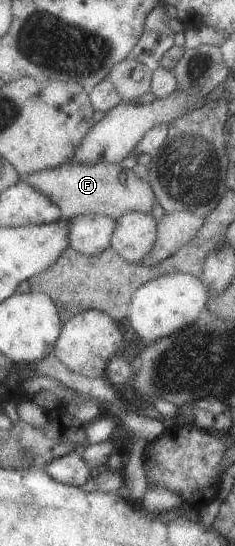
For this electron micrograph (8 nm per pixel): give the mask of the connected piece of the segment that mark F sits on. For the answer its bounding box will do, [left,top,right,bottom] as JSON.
[20,163,157,220]

